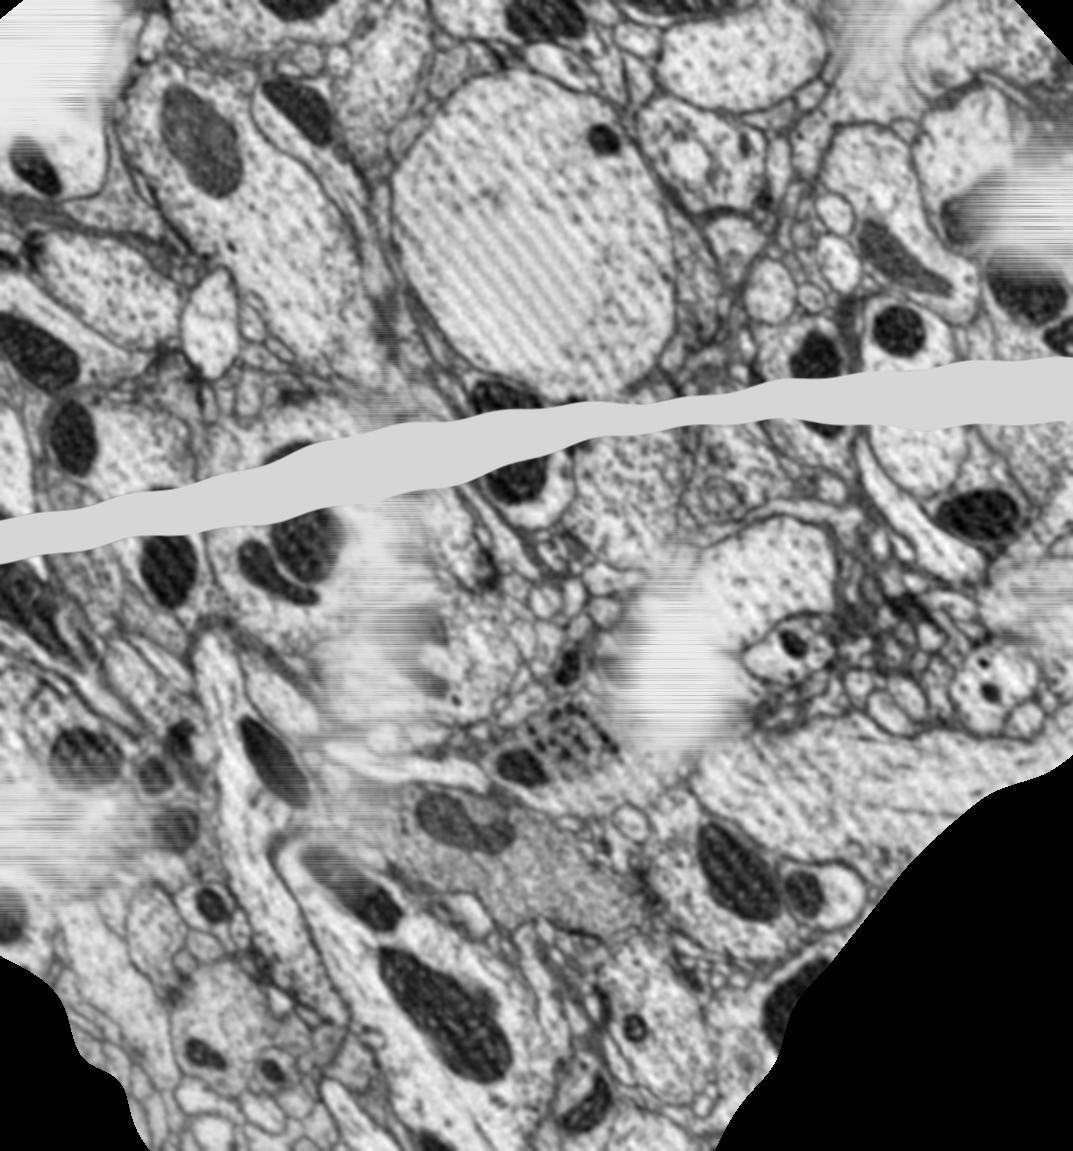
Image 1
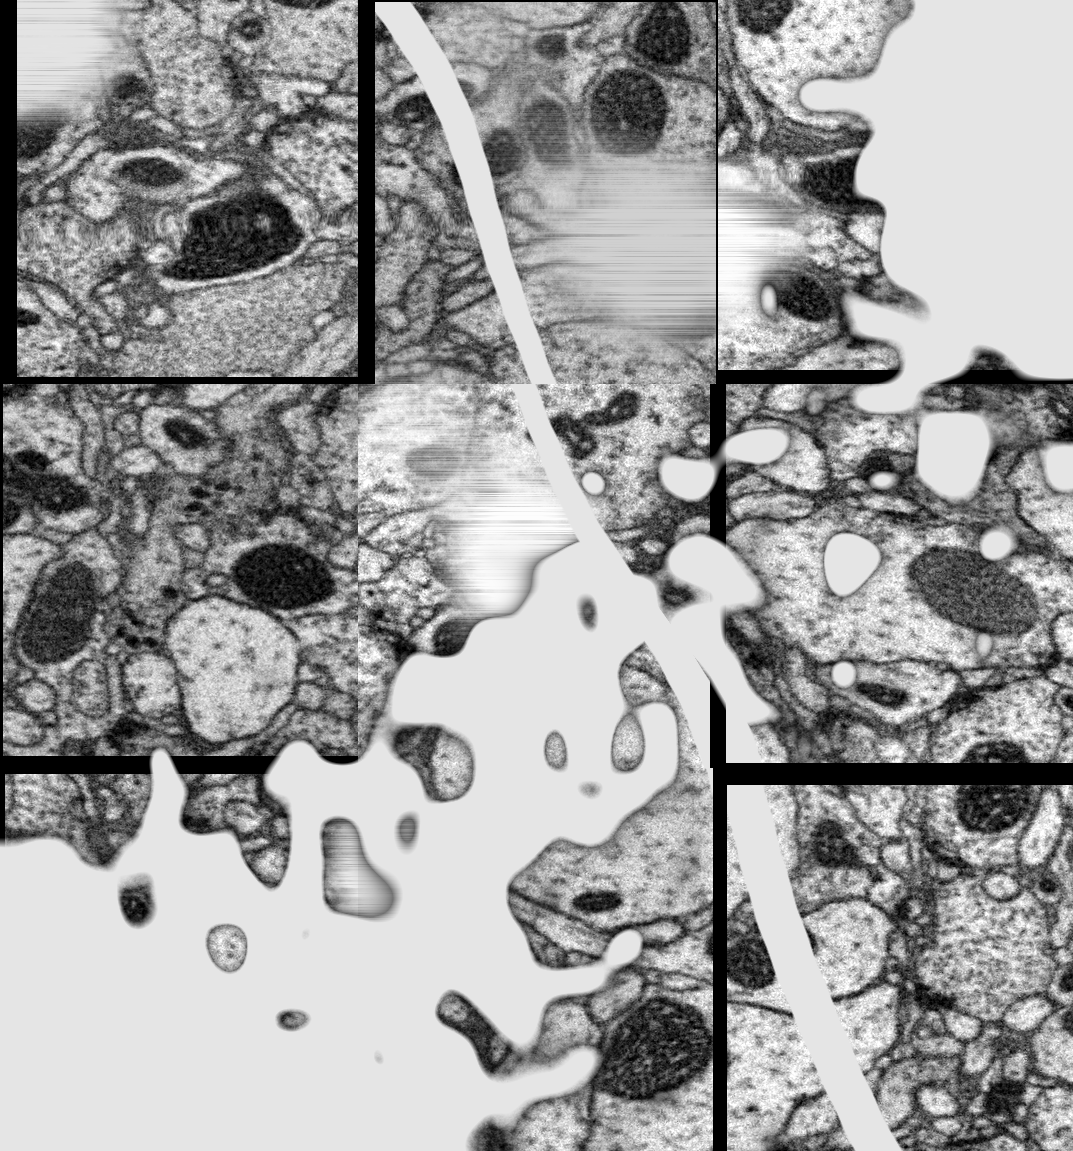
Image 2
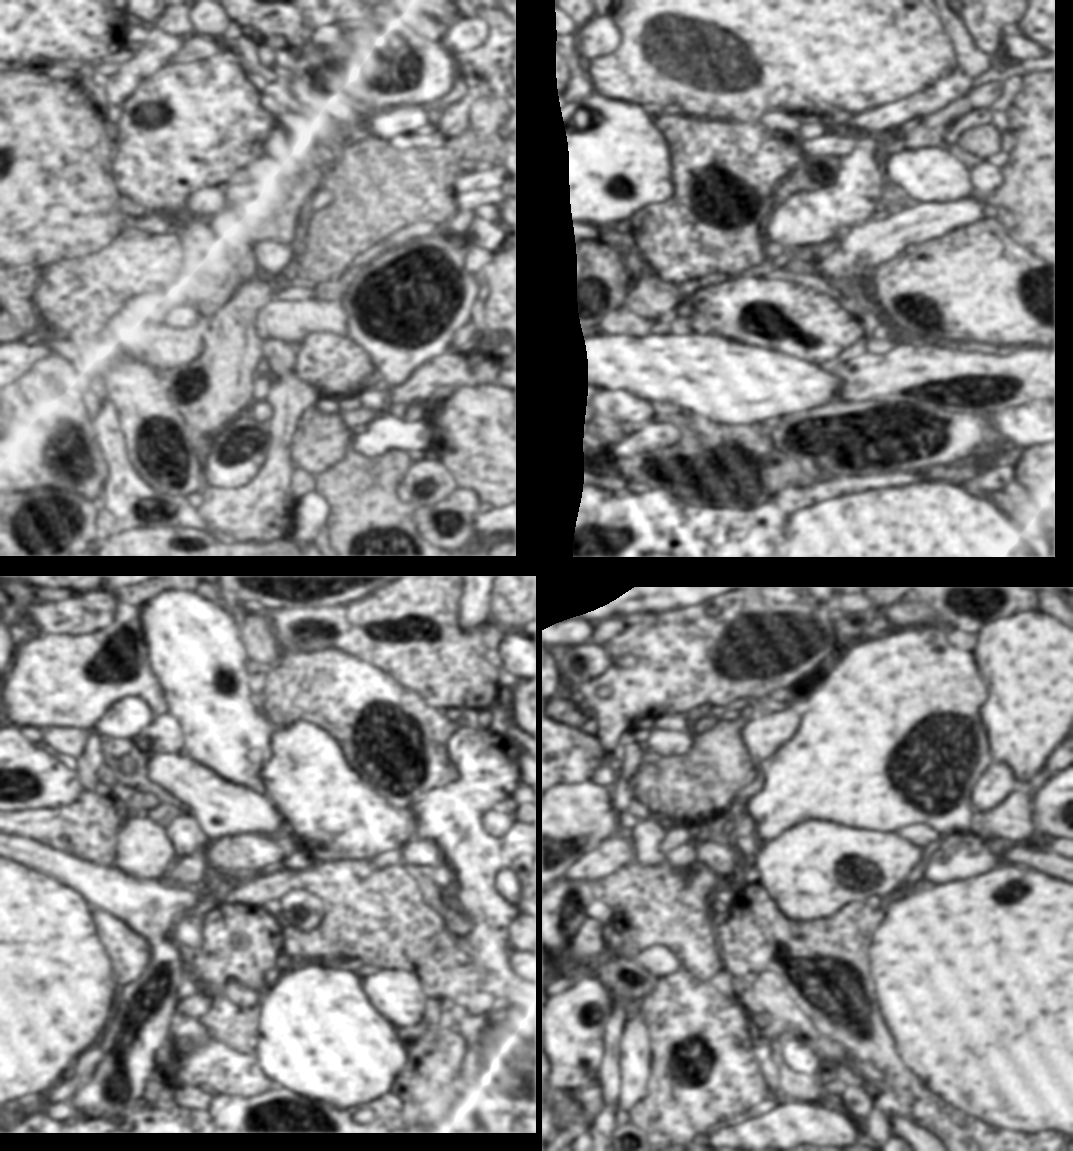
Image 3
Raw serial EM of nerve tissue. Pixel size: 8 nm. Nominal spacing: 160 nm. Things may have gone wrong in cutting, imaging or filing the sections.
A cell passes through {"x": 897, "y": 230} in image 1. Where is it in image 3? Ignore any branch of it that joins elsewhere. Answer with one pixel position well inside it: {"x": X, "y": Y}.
{"x": 68, "y": 680}

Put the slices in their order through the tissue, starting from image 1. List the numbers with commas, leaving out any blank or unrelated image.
1, 2, 3

